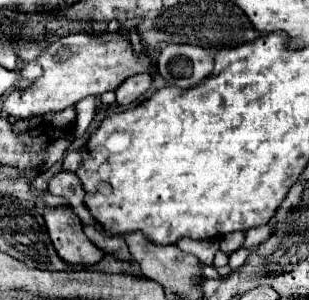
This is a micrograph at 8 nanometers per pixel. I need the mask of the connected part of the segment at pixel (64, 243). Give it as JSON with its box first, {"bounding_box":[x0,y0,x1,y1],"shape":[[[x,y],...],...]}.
{"bounding_box":[45,207,105,267],"shape":[[[71,207],[45,209],[45,225],[57,255],[65,263],[75,267],[87,267],[103,259],[105,253],[87,239],[81,221]]]}

